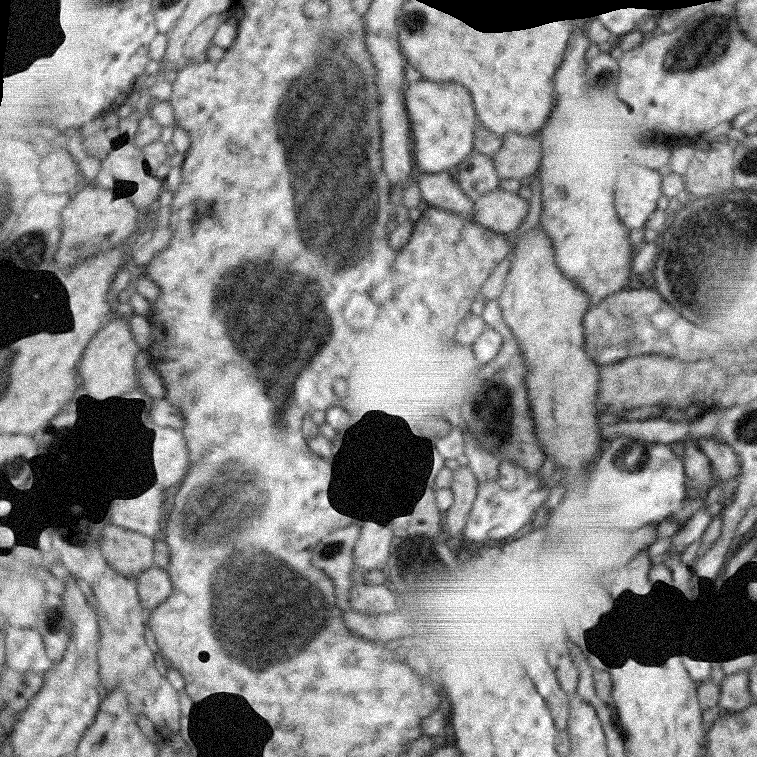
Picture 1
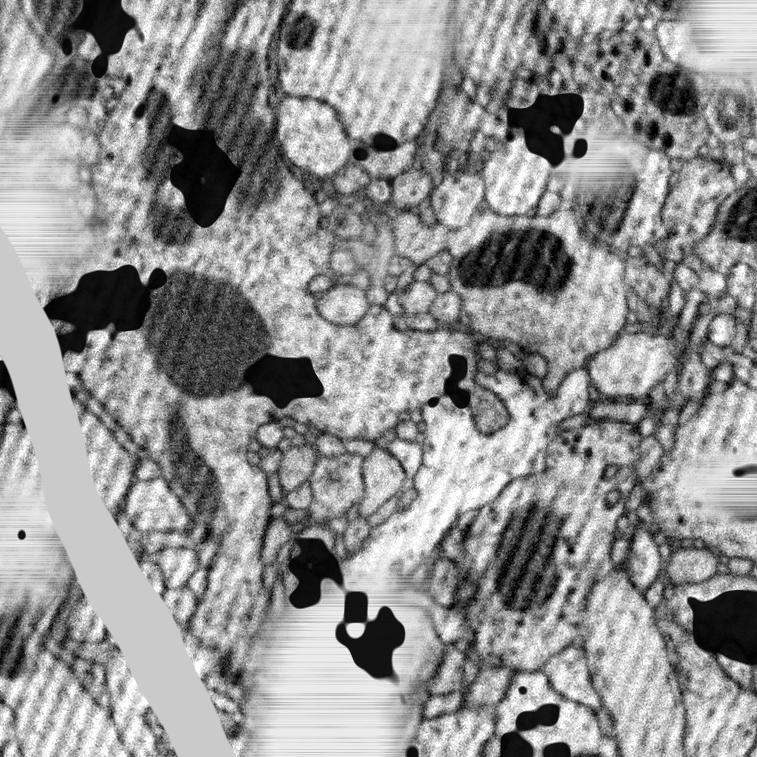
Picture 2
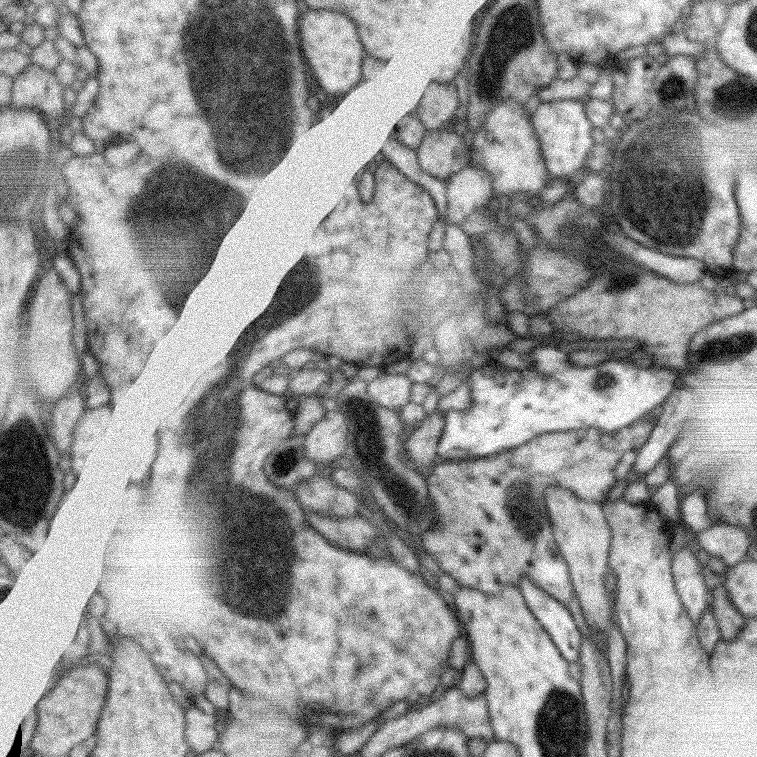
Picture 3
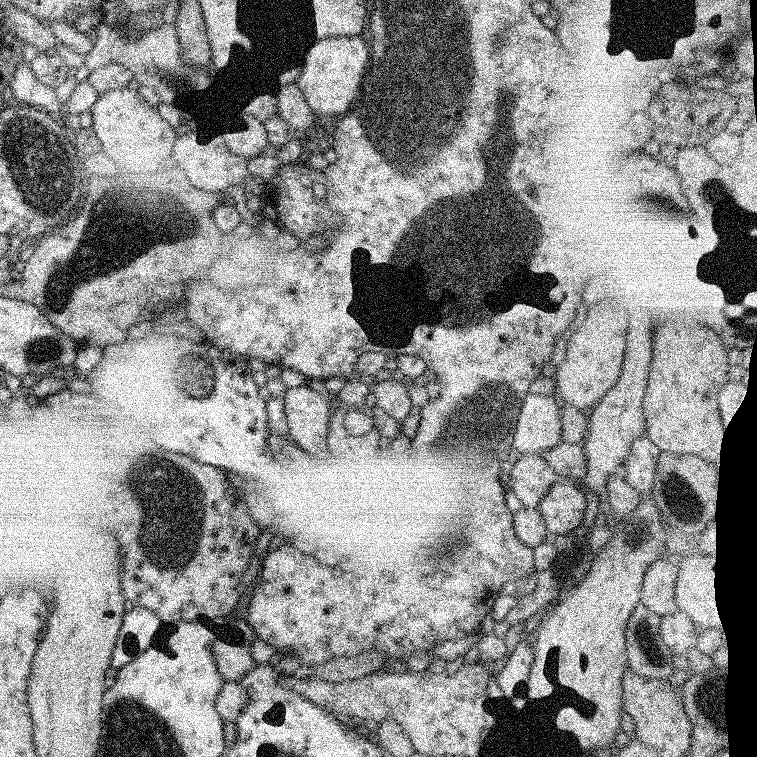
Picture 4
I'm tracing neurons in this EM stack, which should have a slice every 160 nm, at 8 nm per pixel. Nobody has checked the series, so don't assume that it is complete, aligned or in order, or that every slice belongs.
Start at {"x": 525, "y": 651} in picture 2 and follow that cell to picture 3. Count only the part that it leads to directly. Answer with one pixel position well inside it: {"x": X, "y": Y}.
{"x": 495, "y": 516}

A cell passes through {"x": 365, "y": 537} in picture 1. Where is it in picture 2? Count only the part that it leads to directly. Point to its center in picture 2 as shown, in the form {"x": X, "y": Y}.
{"x": 336, "y": 484}

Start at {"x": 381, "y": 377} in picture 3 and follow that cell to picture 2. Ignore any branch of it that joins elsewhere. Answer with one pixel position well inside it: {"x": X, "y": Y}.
{"x": 382, "y": 475}

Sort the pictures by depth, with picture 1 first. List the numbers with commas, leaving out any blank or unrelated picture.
1, 3, 4, 2

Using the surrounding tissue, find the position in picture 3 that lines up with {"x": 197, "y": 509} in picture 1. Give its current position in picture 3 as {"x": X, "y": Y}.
{"x": 158, "y": 491}

